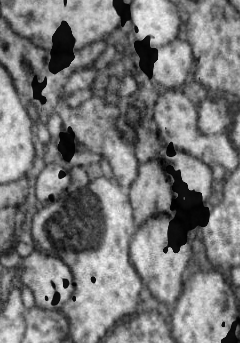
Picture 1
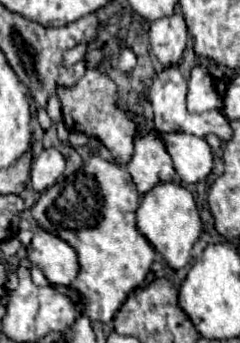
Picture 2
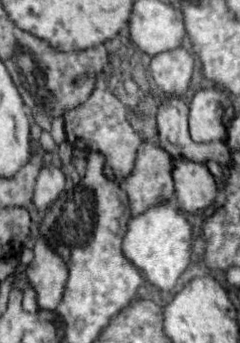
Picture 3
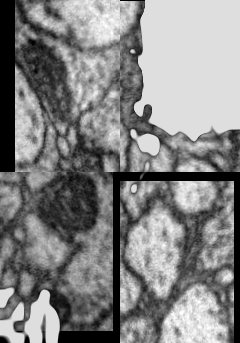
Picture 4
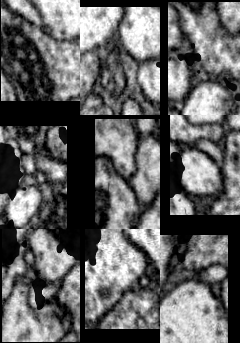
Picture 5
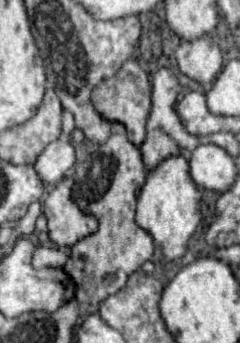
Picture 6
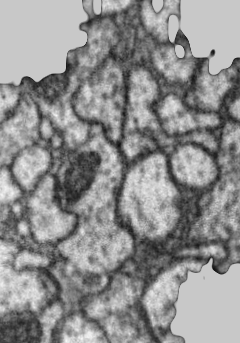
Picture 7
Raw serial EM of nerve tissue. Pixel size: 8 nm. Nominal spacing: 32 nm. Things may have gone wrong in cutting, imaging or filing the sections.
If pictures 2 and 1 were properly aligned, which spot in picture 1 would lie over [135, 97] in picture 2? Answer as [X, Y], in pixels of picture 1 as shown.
[139, 118]

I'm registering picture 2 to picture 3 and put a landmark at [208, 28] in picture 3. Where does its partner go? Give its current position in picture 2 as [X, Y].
[197, 2]

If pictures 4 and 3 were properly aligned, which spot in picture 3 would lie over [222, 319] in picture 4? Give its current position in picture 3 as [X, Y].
[231, 318]

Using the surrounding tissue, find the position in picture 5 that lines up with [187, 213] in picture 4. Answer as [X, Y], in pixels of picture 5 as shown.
[193, 194]

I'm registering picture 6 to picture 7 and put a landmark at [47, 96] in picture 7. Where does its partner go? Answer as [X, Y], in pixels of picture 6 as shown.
[71, 93]

